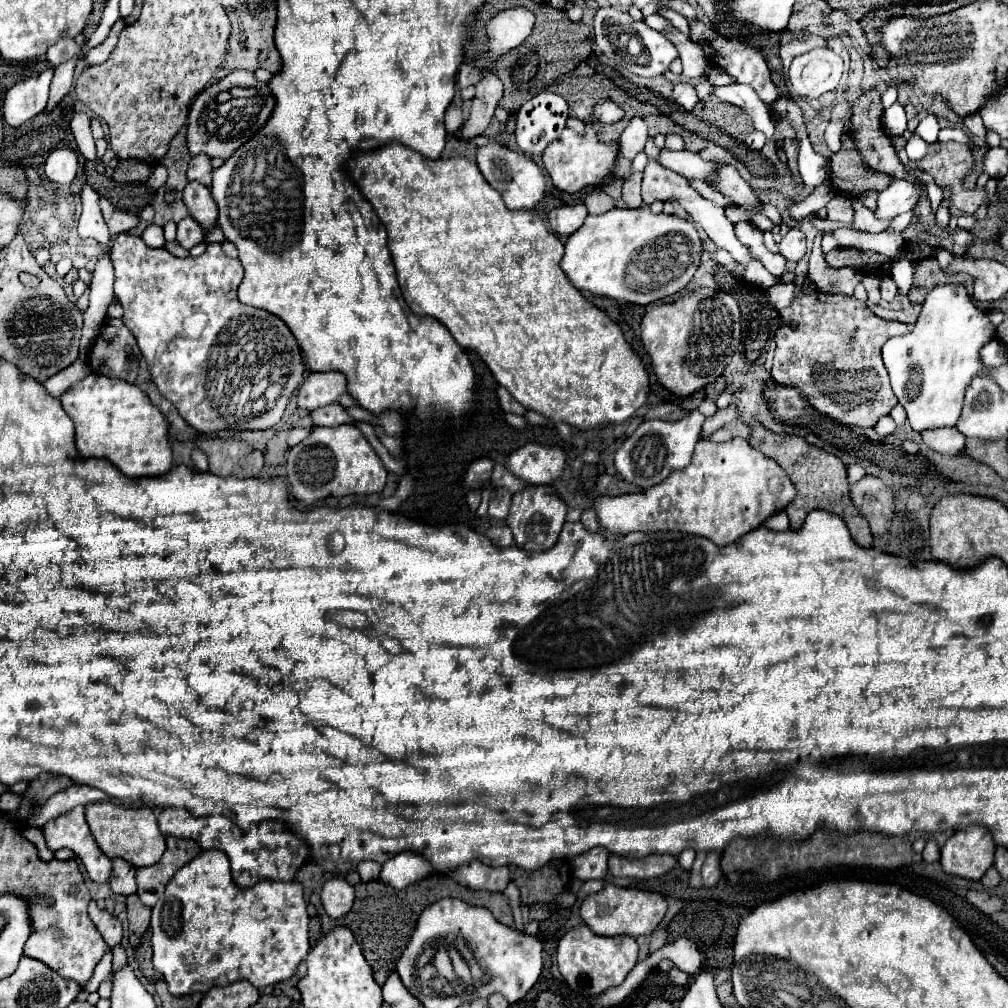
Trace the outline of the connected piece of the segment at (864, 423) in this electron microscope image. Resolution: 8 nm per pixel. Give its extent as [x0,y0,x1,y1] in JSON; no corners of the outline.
[770,290,912,428]

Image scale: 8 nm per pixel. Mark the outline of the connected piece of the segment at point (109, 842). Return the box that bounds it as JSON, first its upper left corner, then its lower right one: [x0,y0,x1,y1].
[86,802,164,866]

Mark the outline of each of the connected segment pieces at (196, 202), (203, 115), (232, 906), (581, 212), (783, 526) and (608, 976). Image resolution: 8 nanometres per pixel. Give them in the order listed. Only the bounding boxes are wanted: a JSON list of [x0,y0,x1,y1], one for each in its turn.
[[184,182,218,230],[186,70,274,160],[152,850,310,996],[548,204,588,236],[764,512,790,530],[558,924,638,996]]

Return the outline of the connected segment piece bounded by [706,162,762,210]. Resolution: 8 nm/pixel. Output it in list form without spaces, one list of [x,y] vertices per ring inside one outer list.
[[[716,162],[716,174],[712,180],[706,182],[712,190],[720,192],[734,206],[742,206],[746,210],[758,210],[762,206],[756,190],[740,176],[740,172],[732,164]]]

